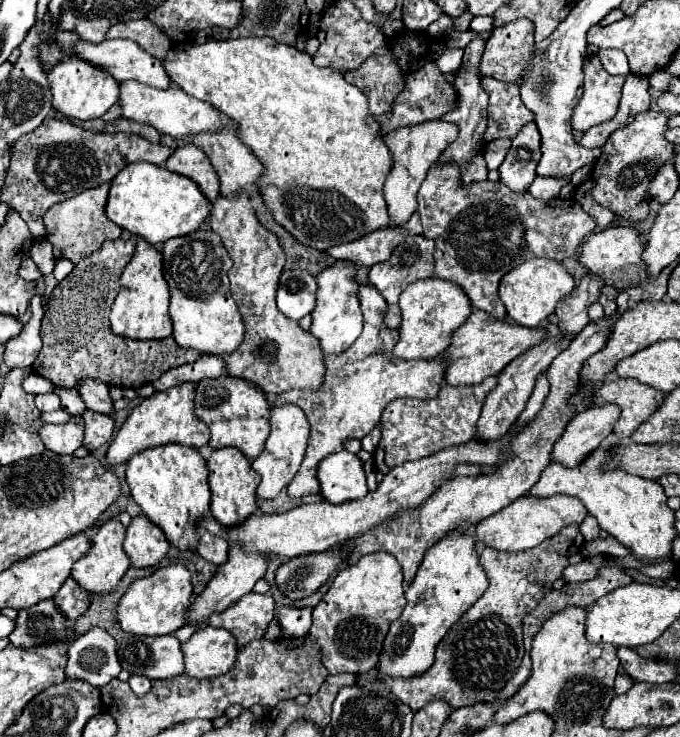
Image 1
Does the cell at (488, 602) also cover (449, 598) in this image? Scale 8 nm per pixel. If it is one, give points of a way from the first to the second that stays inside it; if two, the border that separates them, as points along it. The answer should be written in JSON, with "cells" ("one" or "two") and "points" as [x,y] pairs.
{"cells":"two","points":[[444,638],[449,629],[461,618],[461,615],[473,607],[477,599],[489,587],[489,578],[485,571],[483,571],[480,562]]}

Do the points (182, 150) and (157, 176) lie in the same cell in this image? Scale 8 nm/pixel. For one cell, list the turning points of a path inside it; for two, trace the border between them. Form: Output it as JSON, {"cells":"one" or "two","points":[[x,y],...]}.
{"cells":"two","points":[[165,167],[171,173],[184,175],[191,179],[191,181],[194,181],[201,190],[201,193],[210,200],[211,204]]}

